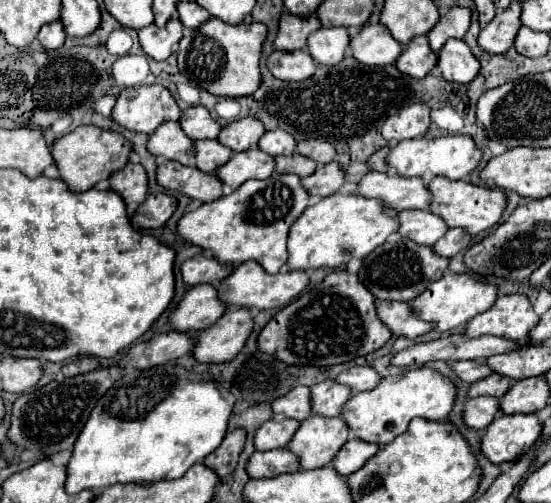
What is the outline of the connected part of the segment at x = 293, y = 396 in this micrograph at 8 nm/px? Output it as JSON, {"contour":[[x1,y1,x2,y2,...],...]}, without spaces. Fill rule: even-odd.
{"contour":[[302,385,294,387,284,397,274,399,270,405,272,405,274,417,276,415,284,415,284,417,290,417,290,419,296,419,296,421,304,421,312,413,310,389,302,387]]}

